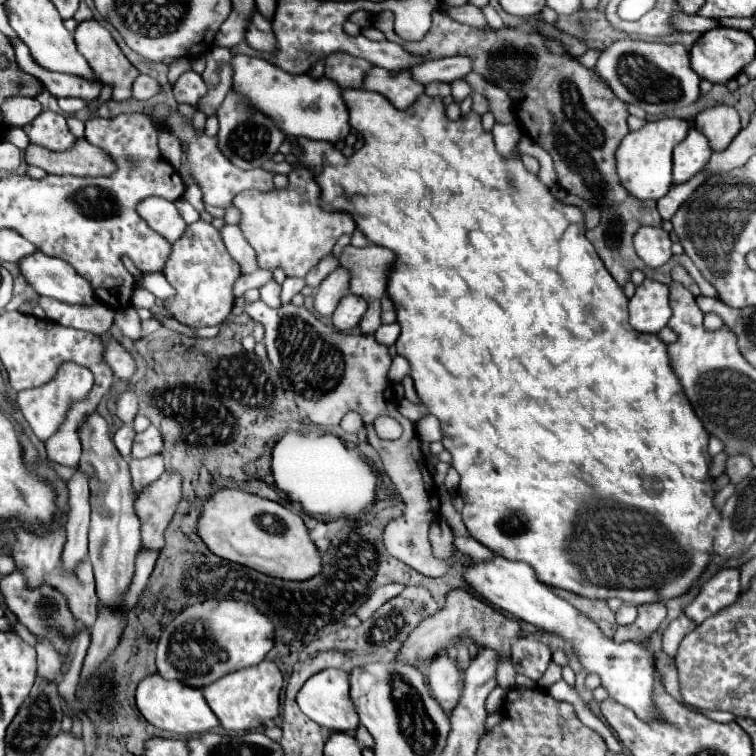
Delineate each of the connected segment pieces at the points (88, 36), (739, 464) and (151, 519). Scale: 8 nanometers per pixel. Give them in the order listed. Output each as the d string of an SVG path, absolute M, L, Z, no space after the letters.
M86 19L82 21L76 31L74 31L74 39L78 41L78 51L84 55L84 59L88 61L92 73L106 85L114 87L114 101L126 101L130 99L130 87L132 81L138 77L138 69L126 59L126 55L122 53L122 49L118 47L118 43L114 41L114 37L110 35L108 29L104 29L96 19Z
M736 455L736 457L728 457L726 459L726 475L730 479L730 483L738 485L748 473L752 471L752 463L748 461L748 457L744 455Z
M164 471L136 501L136 515L142 523L142 549L152 551L164 547L164 529L170 525L182 497L180 483L178 473Z

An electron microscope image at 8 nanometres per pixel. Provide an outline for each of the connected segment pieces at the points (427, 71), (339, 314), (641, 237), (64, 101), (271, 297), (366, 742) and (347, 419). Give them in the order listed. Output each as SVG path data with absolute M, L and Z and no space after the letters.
M458 55L458 57L444 57L444 59L436 59L436 61L426 61L426 63L418 65L412 75L416 77L416 81L426 85L430 81L452 83L454 79L460 79L460 77L468 75L470 71L472 71L472 59Z
M346 295L340 299L340 303L332 315L332 323L338 331L352 331L358 327L366 309L368 309L368 303L362 297Z
M644 227L638 229L634 237L634 247L638 257L648 267L658 267L658 263L666 263L672 257L672 241L670 235L662 227Z
M60 97L60 99L58 99L58 105L60 105L60 109L62 109L64 113L70 113L70 115L72 115L72 113L84 109L84 107L86 107L86 101L76 99L76 97Z
M270 281L260 289L260 299L270 307L280 307L280 285Z
M359 725L355 731L355 738L362 747L374 748L374 739L364 726Z
M348 413L348 415L344 415L340 427L342 427L346 433L358 433L360 427L362 427L362 419L360 419L358 413Z

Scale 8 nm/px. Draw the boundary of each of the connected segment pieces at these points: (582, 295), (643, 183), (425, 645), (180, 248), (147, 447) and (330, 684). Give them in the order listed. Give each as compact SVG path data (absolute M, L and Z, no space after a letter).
M342 89L342 97L344 97L344 103L348 107L348 113L350 113L350 127L356 129L358 133L364 135L364 147L358 149L356 153L352 153L350 157L344 157L332 143L328 141L312 141L312 139L304 139L300 137L298 143L302 147L302 155L298 157L298 161L308 167L312 173L314 173L314 181L318 183L322 195L320 195L320 207L324 207L326 211L344 211L348 213L354 221L356 221L356 229L360 229L368 241L372 241L374 245L380 245L380 247L388 247L394 251L396 255L396 261L388 273L388 295L394 303L394 309L396 309L396 323L400 325L400 337L396 341L396 351L398 355L402 355L404 359L408 359L410 363L410 377L414 379L414 387L416 387L416 393L420 397L420 401L424 403L424 407L428 409L430 415L438 417L440 421L440 427L442 427L442 445L444 449L452 455L452 467L460 473L460 485L458 485L458 491L460 491L460 497L464 501L464 507L460 511L462 515L462 521L468 529L468 533L480 541L482 545L490 547L494 553L502 555L502 557L508 557L508 559L518 559L518 561L526 561L534 573L536 573L536 579L542 581L544 585L550 585L550 587L560 587L560 589L568 589L572 593L578 593L582 597L590 597L590 599L612 599L612 597L618 597L630 605L642 605L642 603L654 603L654 601L668 601L672 597L678 597L682 593L686 593L690 589L690 585L694 581L700 579L702 571L706 569L708 565L708 559L712 557L712 529L716 529L716 525L720 523L720 513L714 509L712 501L714 501L714 491L712 491L712 485L714 481L708 477L708 467L710 467L710 457L706 453L706 447L708 447L708 433L704 433L704 427L700 425L700 419L696 419L694 411L690 409L688 405L688 399L684 397L684 389L678 381L678 377L672 373L672 367L670 367L670 361L668 361L668 353L666 353L666 345L656 337L656 335L646 335L646 333L638 333L630 327L628 323L628 299L622 291L620 285L616 285L616 281L612 279L612 275L608 273L608 269L604 267L602 259L598 257L594 245L586 239L586 225L584 225L584 213L574 207L574 205L564 205L560 201L554 199L554 195L550 193L550 189L546 185L540 183L538 175L526 171L526 167L522 165L520 159L516 157L502 157L496 147L494 147L494 139L492 139L492 133L490 131L484 131L482 127L482 119L478 113L470 111L466 117L460 117L458 121L450 121L446 117L446 109L444 109L444 103L440 97L428 97L428 95L420 95L408 109L396 109L384 95L380 93L374 93L374 91L364 91L364 89Z
M664 117L656 121L646 121L644 127L640 127L638 131L630 131L622 139L616 151L616 173L622 187L632 197L640 201L658 201L668 193L668 189L672 187L672 149L686 137L688 129L690 125L684 119Z
M452 589L446 597L446 607L442 611L438 611L436 615L424 619L414 633L408 637L408 641L404 643L402 651L398 653L400 661L406 661L410 665L416 665L420 661L430 661L438 651L442 651L448 641L452 639L460 639L468 635L470 639L478 641L482 647L494 647L496 651L500 651L504 655L504 661L498 665L498 685L502 689L512 689L514 687L514 677L516 671L512 667L512 663L506 659L510 655L510 645L514 639L518 639L520 635L520 625L508 617L504 617L500 611L492 609L488 603L484 603L482 599L478 599L476 595L472 595L466 589Z
M196 221L172 245L164 265L164 277L176 289L176 295L164 301L164 309L188 327L212 327L224 323L234 307L232 287L240 277L240 267L226 251L218 229L206 221Z
M148 427L144 433L138 433L134 437L134 445L132 445L132 453L130 459L144 459L150 455L156 455L162 451L162 439L160 439L160 431L156 427Z
M324 669L324 671L312 675L300 689L296 701L306 717L310 717L312 721L316 721L318 725L322 725L326 729L354 733L354 729L358 727L358 717L354 713L356 709L348 697L348 673L344 673L340 669Z

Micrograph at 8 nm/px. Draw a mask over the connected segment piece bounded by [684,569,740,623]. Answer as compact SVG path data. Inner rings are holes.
M724 569L716 573L708 583L704 583L698 597L686 607L686 615L692 621L702 623L704 619L716 615L724 607L732 605L740 595L740 571Z

